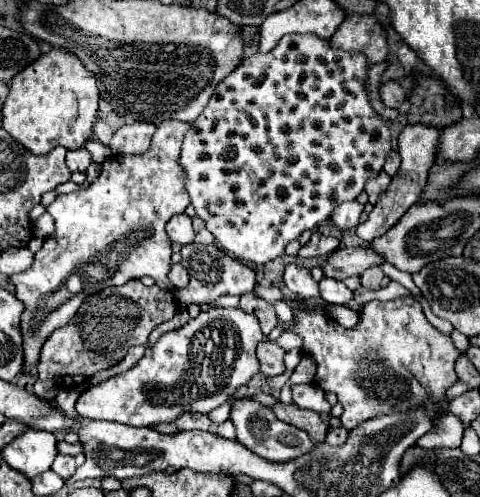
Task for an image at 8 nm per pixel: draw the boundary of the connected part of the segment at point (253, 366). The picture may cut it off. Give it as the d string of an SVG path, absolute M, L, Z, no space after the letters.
M207 307L185 327L165 333L133 369L83 391L77 399L77 413L133 427L171 423L183 411L209 413L229 401L259 371L255 347L265 339L259 321L249 313Z

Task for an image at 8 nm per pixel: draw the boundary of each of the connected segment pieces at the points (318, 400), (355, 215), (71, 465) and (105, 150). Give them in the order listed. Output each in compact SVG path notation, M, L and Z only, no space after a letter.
M293 385L293 403L299 405L301 409L311 409L317 411L319 415L330 417L329 423L333 427L340 427L339 418L331 416L331 405L325 399L325 393L317 385Z
M347 201L343 205L337 205L331 213L331 221L333 225L337 225L339 229L355 229L359 225L359 217L361 217L363 205L357 201Z
M59 453L57 457L55 457L55 461L53 461L53 467L51 467L59 477L63 477L63 479L67 479L67 477L71 477L73 473L75 473L75 459L71 457L71 455L63 455L63 453Z
M87 141L85 149L91 153L91 157L93 157L95 163L103 163L105 159L111 157L111 149L99 141Z

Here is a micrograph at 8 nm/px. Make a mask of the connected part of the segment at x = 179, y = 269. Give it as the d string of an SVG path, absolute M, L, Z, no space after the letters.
M179 263L179 265L173 265L173 267L171 267L169 279L171 279L171 283L173 283L177 289L181 289L181 287L185 287L185 285L189 283L189 273L187 273L187 269Z

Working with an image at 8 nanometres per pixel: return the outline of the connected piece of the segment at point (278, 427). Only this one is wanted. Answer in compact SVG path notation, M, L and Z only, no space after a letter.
M239 399L233 401L231 407L231 421L235 423L237 429L237 441L243 443L247 449L251 449L253 453L257 453L259 457L271 461L271 463L283 463L283 461L295 461L305 453L311 453L317 443L311 439L311 435L295 425L287 425L283 421L279 421L269 407L263 407L255 401L247 401L247 399Z

